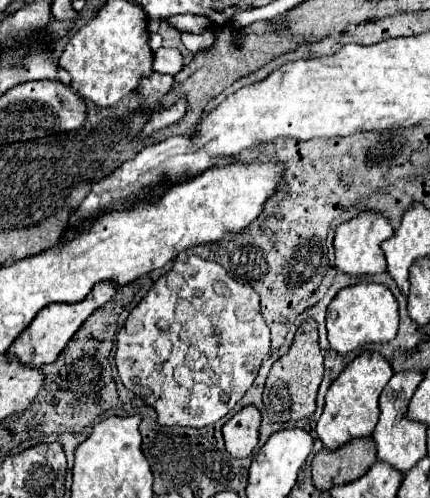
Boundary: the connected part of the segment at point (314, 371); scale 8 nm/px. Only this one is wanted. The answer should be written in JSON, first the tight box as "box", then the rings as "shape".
{"box":[263,319,323,423],"shape":[[[307,319],[297,329],[289,351],[273,363],[271,373],[265,381],[263,403],[267,407],[269,419],[273,423],[287,423],[311,417],[315,411],[315,397],[321,379],[323,379],[323,355],[317,339],[317,323],[315,319]]]}

